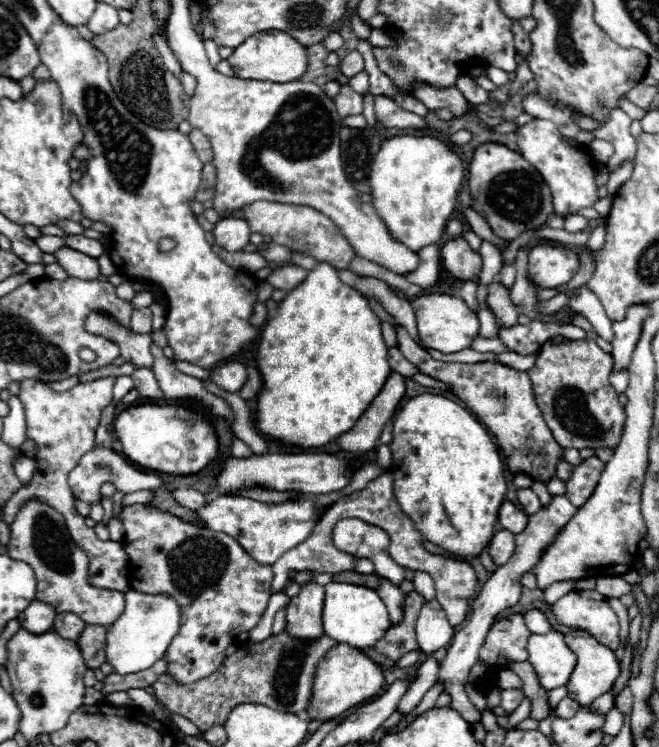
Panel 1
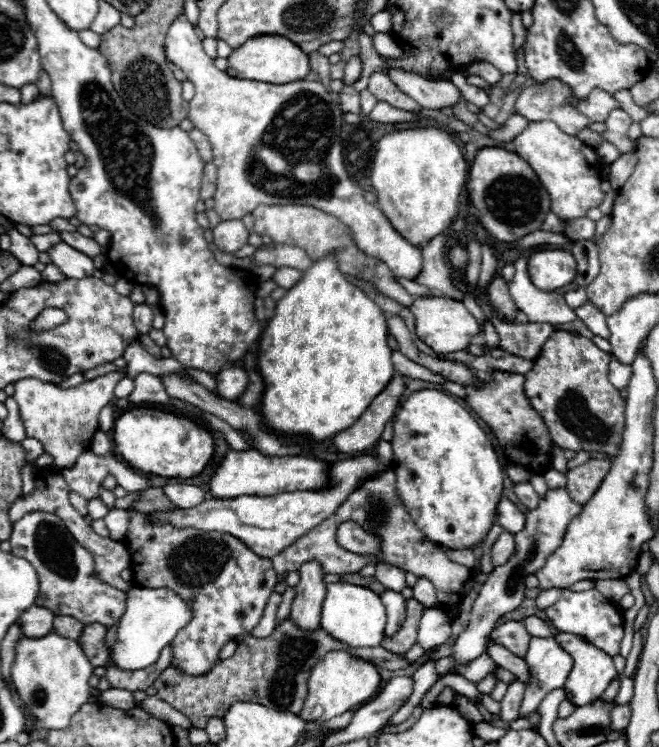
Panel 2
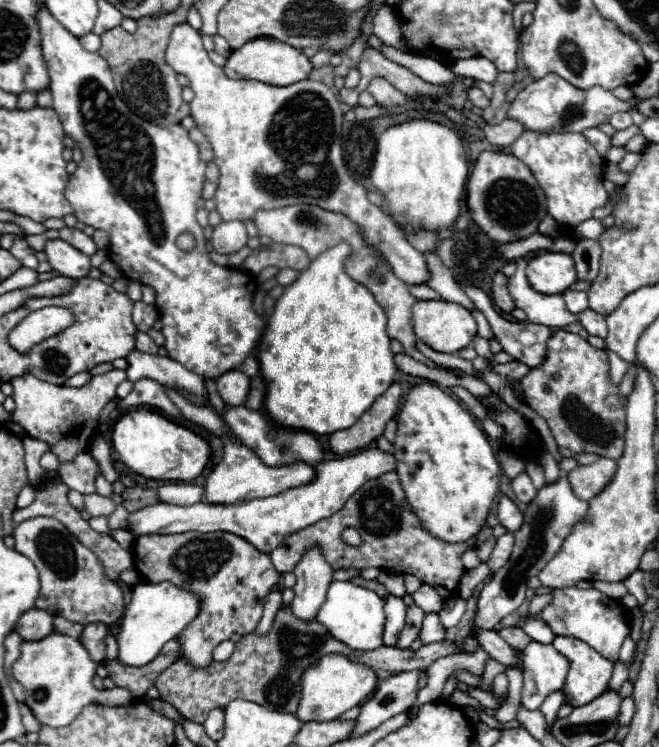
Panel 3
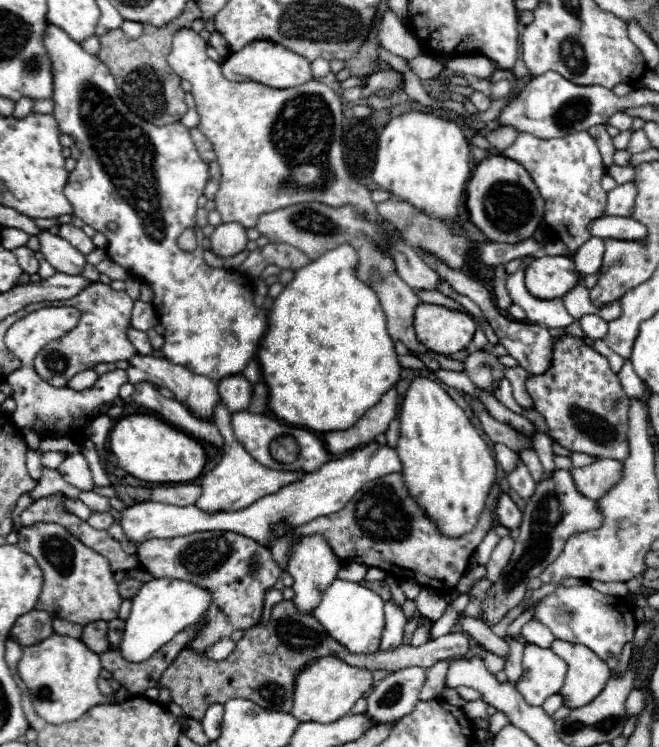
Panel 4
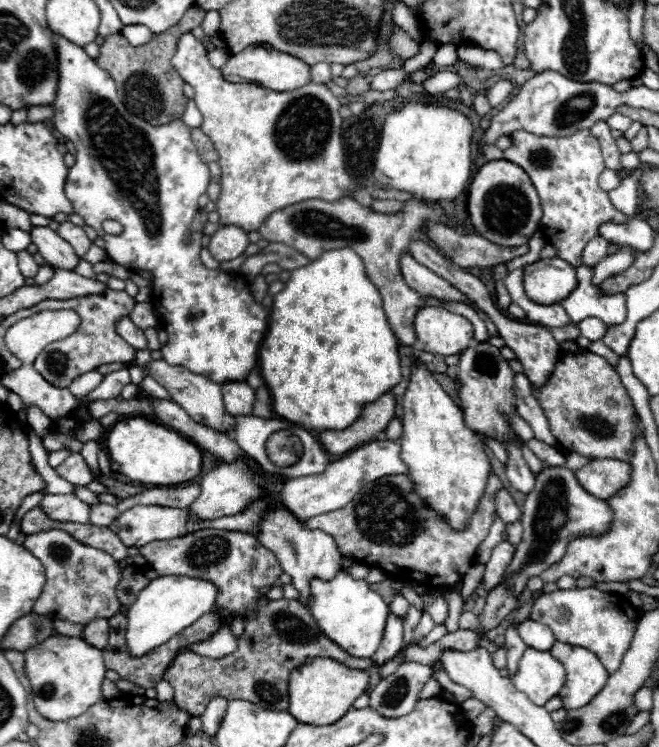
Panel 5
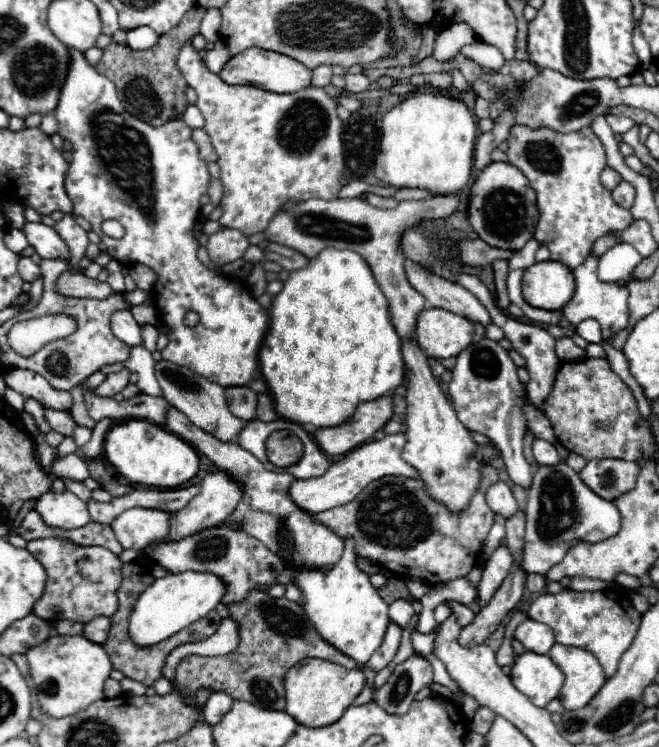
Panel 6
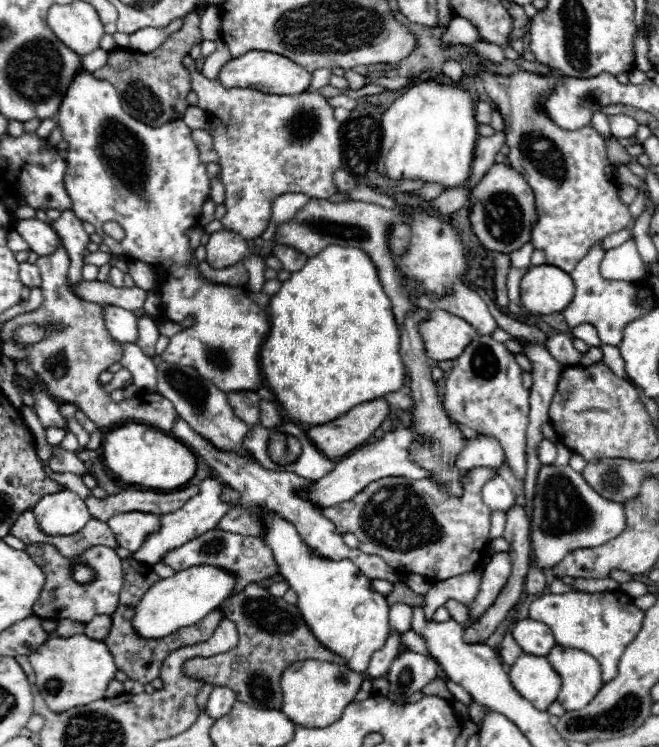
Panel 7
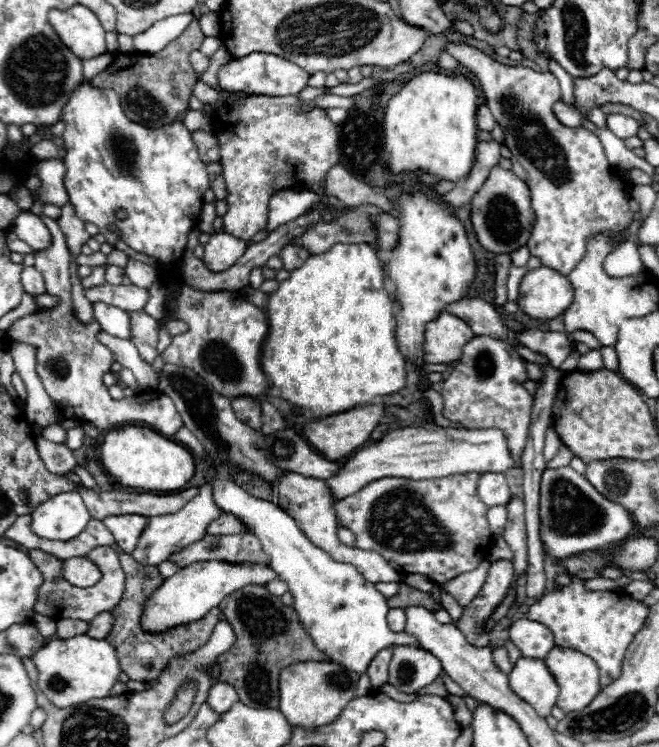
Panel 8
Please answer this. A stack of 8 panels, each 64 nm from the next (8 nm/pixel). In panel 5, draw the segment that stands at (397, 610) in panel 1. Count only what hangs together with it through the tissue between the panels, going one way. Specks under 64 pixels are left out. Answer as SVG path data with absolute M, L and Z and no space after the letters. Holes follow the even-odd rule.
M388 614L388 622L386 622L382 644L376 650L376 654L372 656L372 660L378 662L378 666L386 664L390 658L394 658L400 652L400 648L402 648L402 630L404 630L402 620L396 618L394 614Z

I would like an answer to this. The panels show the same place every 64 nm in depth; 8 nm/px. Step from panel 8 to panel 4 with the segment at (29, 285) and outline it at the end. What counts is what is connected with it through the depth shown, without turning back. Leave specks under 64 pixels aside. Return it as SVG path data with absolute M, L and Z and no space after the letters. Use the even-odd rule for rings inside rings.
M22 246L22 248L16 248L16 250L12 250L14 252L14 256L18 258L18 264L20 264L20 268L26 272L26 274L36 274L38 272L38 260L34 258L34 252L32 250L28 250L26 246Z

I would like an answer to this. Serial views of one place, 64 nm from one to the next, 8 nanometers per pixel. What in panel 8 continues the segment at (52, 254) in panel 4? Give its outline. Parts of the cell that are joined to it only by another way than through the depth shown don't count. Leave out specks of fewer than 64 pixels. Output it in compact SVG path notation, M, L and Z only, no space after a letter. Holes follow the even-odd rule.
M20 212L20 216L12 222L12 232L24 240L34 250L44 250L50 246L50 232L44 222L32 212Z

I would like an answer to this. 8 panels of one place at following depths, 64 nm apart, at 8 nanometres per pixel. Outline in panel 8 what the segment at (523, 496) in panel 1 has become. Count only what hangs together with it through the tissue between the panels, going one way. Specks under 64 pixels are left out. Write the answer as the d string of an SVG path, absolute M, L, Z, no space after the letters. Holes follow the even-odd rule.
M474 336L462 352L462 358L454 364L454 370L444 380L444 418L458 422L466 428L502 428L508 440L508 448L520 464L520 454L524 450L530 422L534 396L524 388L528 380L524 358L508 342Z

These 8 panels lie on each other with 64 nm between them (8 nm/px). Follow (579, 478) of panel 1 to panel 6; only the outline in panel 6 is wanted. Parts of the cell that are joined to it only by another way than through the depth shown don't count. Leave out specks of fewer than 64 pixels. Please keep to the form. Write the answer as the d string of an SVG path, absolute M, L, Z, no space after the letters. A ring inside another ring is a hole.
M590 460L582 470L580 478L590 486L592 492L604 500L616 500L636 486L640 466L626 460Z

